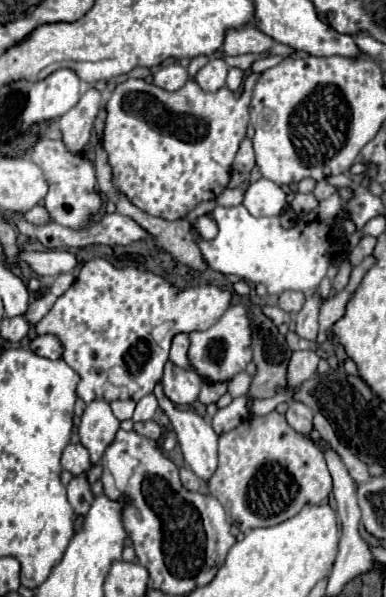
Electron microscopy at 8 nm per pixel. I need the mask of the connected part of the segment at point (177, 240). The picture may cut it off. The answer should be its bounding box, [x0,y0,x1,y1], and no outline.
[96,145,218,271]

